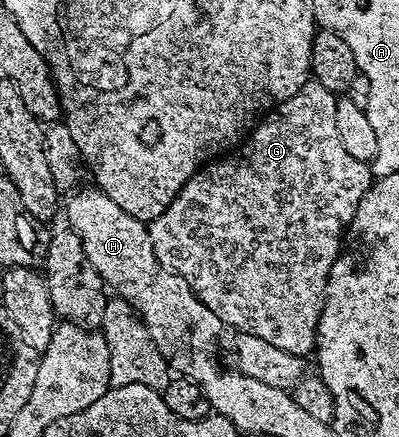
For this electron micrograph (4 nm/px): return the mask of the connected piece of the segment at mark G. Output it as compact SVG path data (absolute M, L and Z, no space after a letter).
M306 80L300 87L300 91L296 91L296 95L279 101L265 114L267 117L254 130L251 128L245 134L245 137L247 136L246 142L244 142L244 137L244 140L237 147L231 148L225 155L203 165L197 173L193 173L182 184L182 189L179 190L178 194L170 200L165 211L149 222L148 225L148 229L150 229L148 249L153 260L155 262L158 260L162 264L159 266L163 270L180 277L197 302L211 312L214 317L219 317L223 326L239 333L256 335L256 339L264 339L264 343L270 343L272 347L280 347L284 351L295 353L297 357L303 355L303 343L306 339L309 315L316 303L316 290L322 286L324 267L325 265L334 265L336 254L339 252L337 249L340 249L344 241L344 230L347 228L355 207L358 206L358 198L365 195L372 184L372 174L367 162L352 159L340 147L339 140L336 139L335 104L336 97L331 90L325 89L318 83Z

